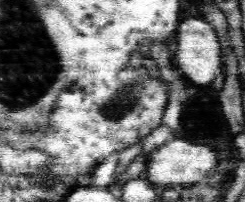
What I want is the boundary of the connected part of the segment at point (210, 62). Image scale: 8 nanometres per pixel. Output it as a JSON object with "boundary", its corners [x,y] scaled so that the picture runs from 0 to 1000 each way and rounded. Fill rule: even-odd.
{"boundary":[[[751,79],[735,89],[714,168],[727,233],[706,287],[710,307],[731,322],[743,366],[796,426],[816,436],[857,426],[894,366],[898,287],[906,287],[902,228],[865,124],[841,109],[833,79]]]}

